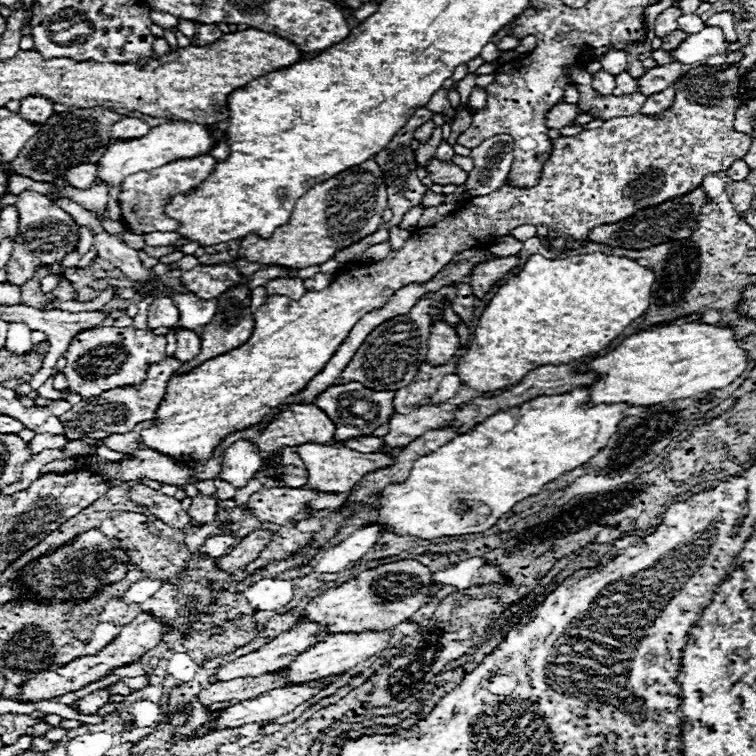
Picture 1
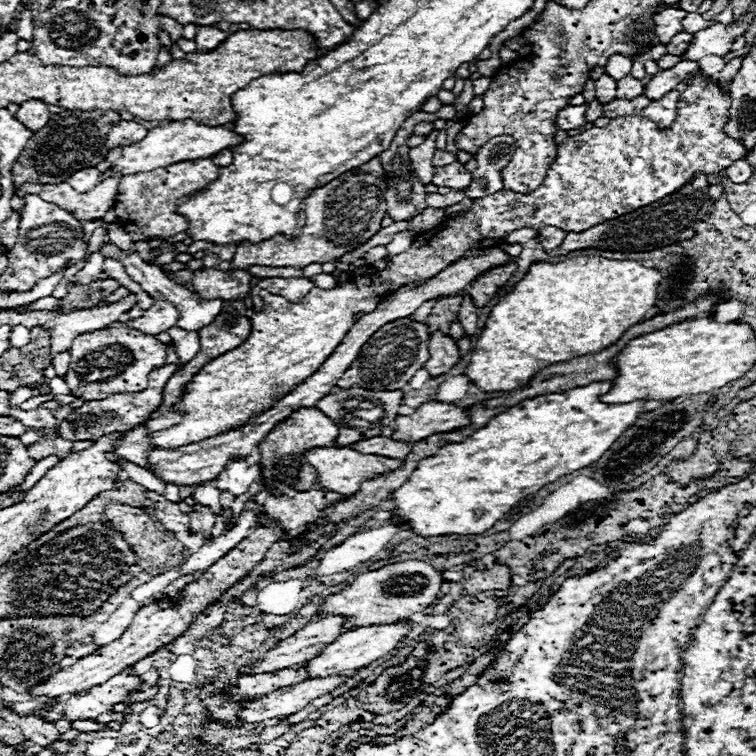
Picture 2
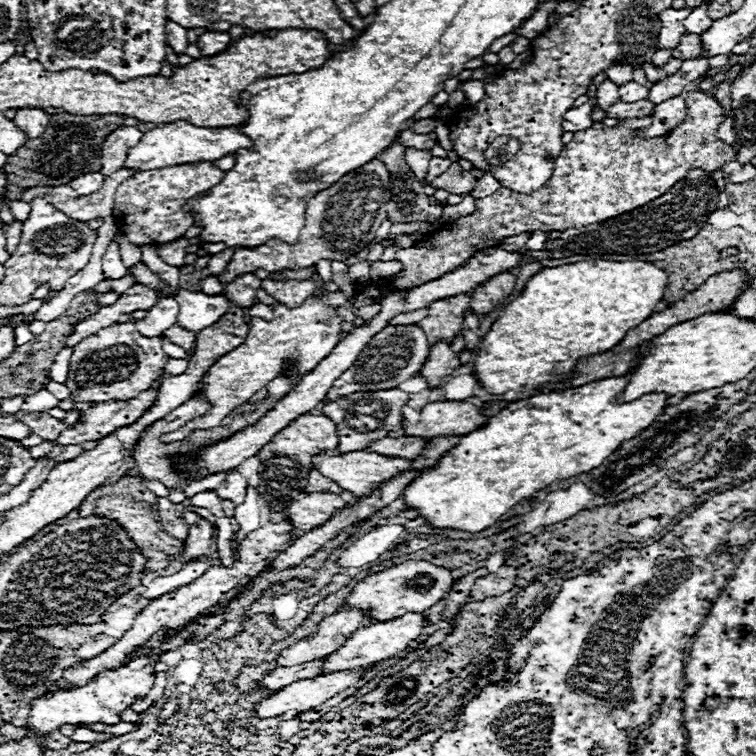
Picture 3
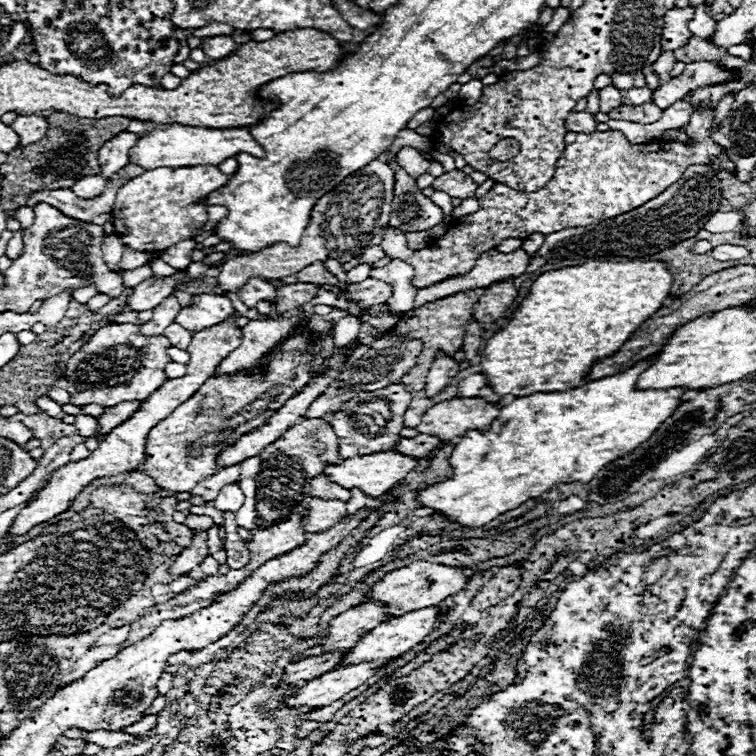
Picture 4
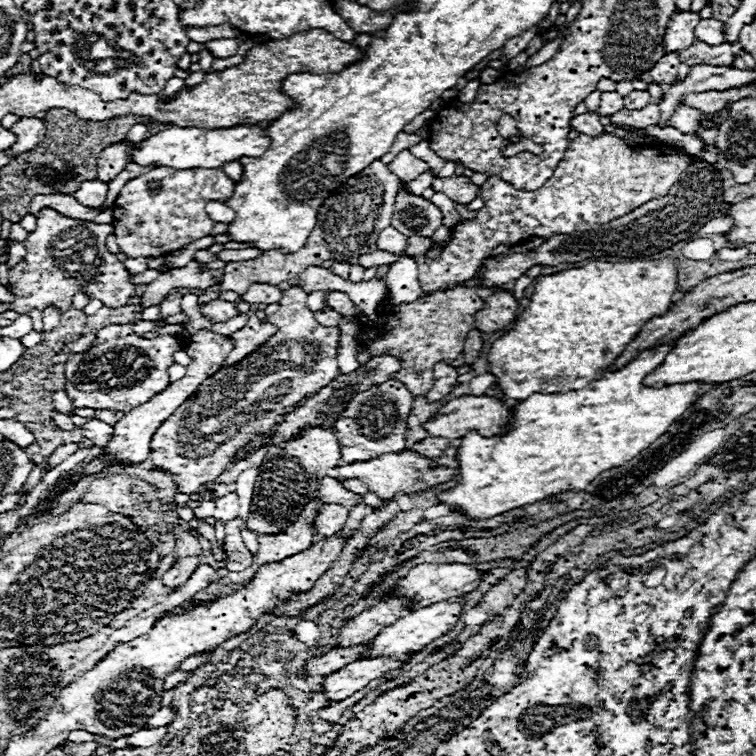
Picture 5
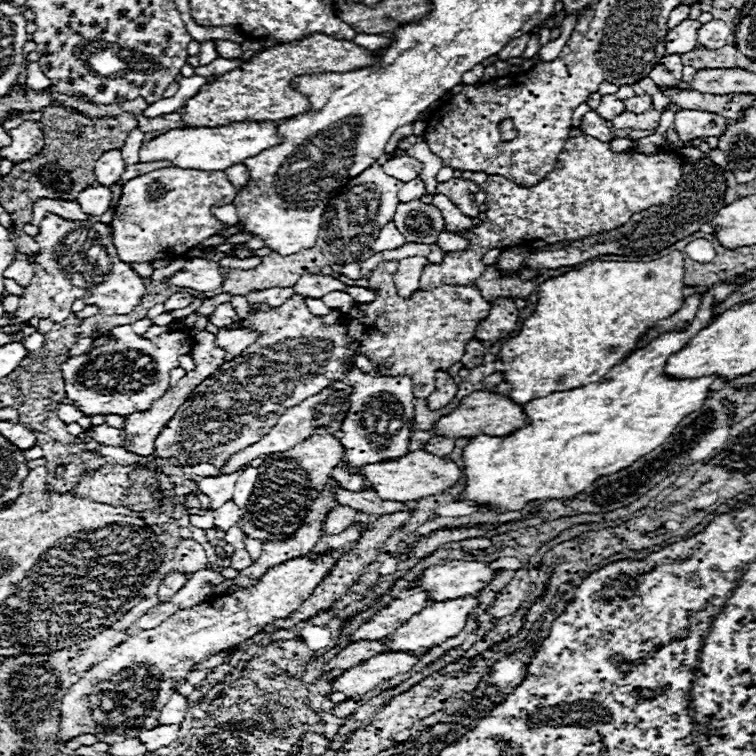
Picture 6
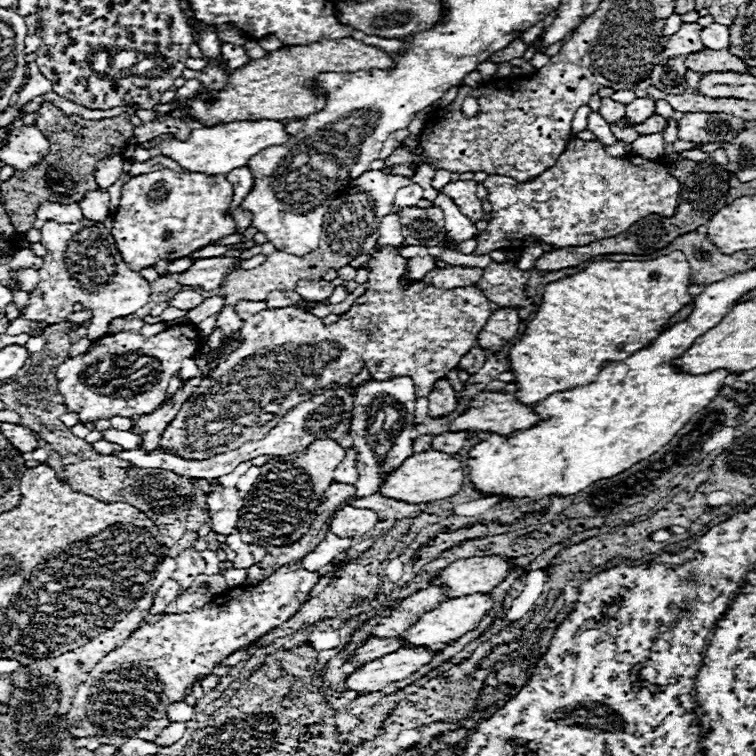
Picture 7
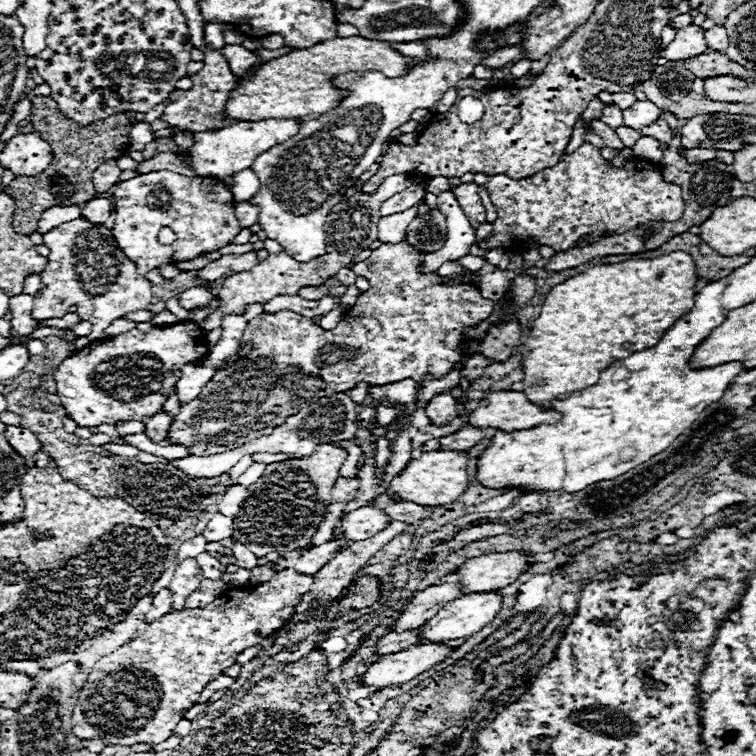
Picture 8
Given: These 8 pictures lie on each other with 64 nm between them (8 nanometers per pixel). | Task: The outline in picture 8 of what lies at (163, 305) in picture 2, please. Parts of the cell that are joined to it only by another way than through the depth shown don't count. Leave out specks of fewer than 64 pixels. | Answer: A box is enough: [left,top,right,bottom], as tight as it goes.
[178,286,214,310]

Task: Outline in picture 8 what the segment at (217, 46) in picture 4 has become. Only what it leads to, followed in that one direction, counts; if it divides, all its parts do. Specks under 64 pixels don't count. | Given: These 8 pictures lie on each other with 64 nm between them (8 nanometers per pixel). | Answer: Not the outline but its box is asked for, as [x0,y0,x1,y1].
[222,44,262,76]

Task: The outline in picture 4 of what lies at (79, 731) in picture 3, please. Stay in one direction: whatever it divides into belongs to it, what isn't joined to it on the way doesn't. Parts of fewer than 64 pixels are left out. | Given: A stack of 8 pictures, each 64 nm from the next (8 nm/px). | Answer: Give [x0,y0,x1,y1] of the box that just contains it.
[82,730,134,748]

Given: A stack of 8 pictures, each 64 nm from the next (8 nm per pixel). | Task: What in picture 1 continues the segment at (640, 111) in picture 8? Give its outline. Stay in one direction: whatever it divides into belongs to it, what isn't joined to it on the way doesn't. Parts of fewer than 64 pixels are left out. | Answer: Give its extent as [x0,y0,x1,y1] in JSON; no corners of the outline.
[614,70,638,96]

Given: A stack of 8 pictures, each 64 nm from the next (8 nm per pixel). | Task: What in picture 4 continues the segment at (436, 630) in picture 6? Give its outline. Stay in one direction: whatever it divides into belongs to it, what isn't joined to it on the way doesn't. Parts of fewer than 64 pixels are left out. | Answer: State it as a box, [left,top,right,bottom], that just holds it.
[340,606,440,666]

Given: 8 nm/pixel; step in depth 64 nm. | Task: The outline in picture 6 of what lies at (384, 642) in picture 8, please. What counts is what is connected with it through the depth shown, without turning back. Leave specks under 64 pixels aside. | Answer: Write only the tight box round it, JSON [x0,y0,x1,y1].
[322,640,386,672]

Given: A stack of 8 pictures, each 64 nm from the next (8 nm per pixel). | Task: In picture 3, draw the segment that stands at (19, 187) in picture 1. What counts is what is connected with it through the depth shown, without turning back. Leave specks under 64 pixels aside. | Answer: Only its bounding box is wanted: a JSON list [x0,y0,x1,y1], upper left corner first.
[22,168,136,222]

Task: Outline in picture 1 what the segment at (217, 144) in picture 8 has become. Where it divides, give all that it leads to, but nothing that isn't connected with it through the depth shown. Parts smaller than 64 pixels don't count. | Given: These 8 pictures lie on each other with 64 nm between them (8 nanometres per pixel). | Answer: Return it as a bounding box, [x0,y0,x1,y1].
[98,122,224,220]

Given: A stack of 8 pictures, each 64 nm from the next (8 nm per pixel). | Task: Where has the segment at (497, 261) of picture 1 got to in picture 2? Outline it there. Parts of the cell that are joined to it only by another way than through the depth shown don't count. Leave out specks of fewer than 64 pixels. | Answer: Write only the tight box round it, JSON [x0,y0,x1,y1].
[468,262,518,306]

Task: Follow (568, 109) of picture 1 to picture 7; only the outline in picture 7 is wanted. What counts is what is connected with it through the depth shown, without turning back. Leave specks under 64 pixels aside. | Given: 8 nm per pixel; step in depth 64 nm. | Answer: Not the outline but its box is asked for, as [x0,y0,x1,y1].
[586,112,616,146]

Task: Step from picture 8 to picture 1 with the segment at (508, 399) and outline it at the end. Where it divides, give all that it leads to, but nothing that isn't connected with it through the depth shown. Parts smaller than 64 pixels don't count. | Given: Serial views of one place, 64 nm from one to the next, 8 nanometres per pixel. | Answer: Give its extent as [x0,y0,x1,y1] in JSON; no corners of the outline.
[382,404,454,448]

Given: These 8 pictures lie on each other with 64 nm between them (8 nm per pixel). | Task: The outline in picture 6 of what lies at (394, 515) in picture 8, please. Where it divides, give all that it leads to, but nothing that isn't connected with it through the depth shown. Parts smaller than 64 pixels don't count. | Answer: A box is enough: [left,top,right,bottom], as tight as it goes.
[326,482,406,514]

